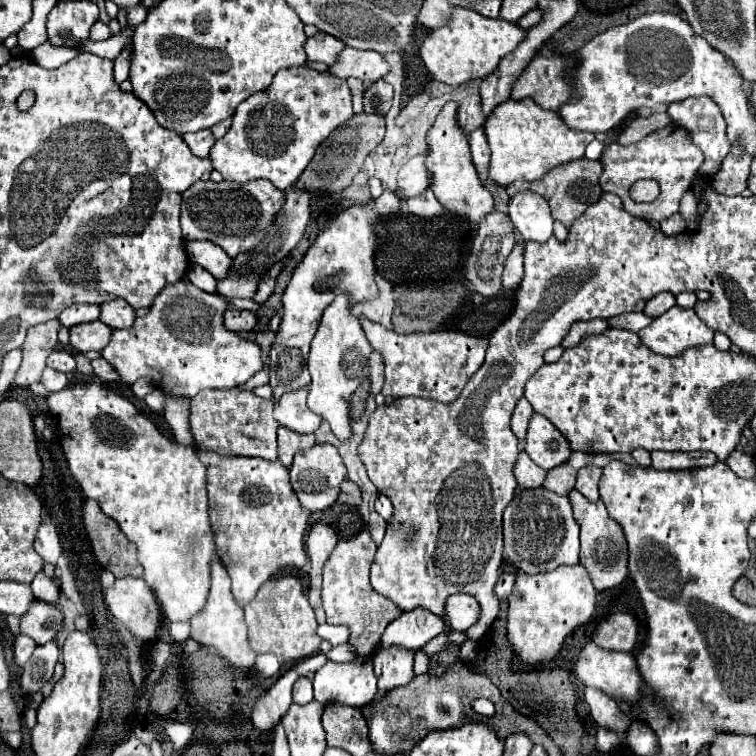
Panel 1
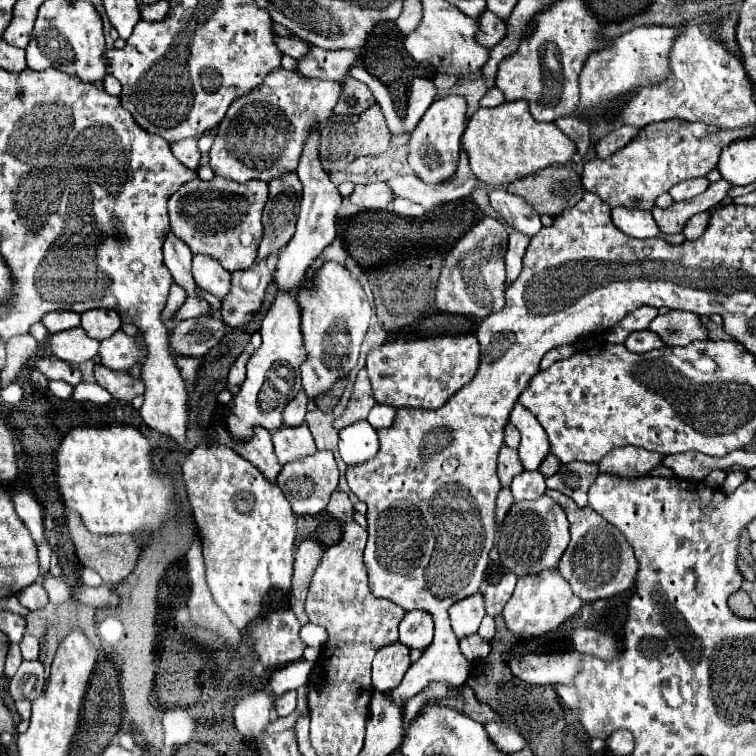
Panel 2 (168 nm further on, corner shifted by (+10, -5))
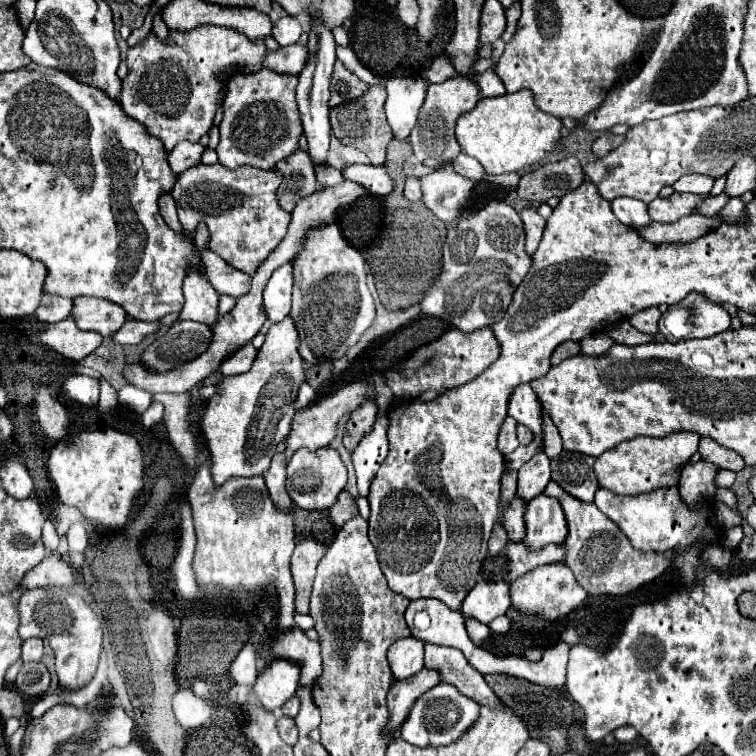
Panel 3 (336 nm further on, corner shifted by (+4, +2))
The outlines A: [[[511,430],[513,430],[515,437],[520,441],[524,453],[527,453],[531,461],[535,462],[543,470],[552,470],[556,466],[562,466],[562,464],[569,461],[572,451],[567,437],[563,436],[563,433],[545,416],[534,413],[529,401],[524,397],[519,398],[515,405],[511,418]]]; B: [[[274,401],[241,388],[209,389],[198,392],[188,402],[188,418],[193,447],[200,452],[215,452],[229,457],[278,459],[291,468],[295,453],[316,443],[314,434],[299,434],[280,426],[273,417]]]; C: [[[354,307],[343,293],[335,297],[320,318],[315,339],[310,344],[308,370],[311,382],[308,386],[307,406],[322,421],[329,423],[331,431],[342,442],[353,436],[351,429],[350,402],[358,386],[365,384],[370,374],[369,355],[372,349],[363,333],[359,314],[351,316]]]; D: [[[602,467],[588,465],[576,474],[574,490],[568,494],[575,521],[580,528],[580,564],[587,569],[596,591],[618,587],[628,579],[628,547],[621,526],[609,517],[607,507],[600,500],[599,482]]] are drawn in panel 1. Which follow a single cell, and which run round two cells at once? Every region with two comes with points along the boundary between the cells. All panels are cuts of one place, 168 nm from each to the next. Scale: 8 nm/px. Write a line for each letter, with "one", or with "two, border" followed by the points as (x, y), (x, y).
A: two, border (534, 413), (527, 424), (522, 444)
B: two, border (279, 424), (276, 431), (278, 458)
C: one
D: two, border (574, 489), (578, 490), (590, 501), (599, 500)

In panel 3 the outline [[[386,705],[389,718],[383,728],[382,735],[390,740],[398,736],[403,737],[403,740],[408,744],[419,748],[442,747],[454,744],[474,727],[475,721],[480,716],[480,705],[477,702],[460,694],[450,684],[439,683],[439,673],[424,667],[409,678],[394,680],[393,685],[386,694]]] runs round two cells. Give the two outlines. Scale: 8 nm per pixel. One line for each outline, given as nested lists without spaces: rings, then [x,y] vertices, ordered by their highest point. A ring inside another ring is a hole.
[[[424,667],[409,678],[394,680],[386,694],[389,718],[382,735],[390,740],[398,737],[415,701],[437,684],[440,684],[439,673]]]
[[[437,684],[424,692],[409,712],[399,733],[403,740],[419,748],[442,747],[454,744],[462,738],[468,730],[474,727],[480,716],[480,705],[467,696],[460,694],[450,684]]]

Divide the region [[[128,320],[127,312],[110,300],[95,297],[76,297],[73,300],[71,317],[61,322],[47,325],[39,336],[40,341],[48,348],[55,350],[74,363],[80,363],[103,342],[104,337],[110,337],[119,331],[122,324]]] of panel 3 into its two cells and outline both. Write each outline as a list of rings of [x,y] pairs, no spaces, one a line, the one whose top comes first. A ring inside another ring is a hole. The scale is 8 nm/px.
[[[76,297],[71,311],[77,327],[110,337],[128,320],[127,312],[110,300],[95,297]]]
[[[72,317],[47,325],[39,338],[48,348],[75,364],[89,356],[104,339],[97,332],[81,330]]]

